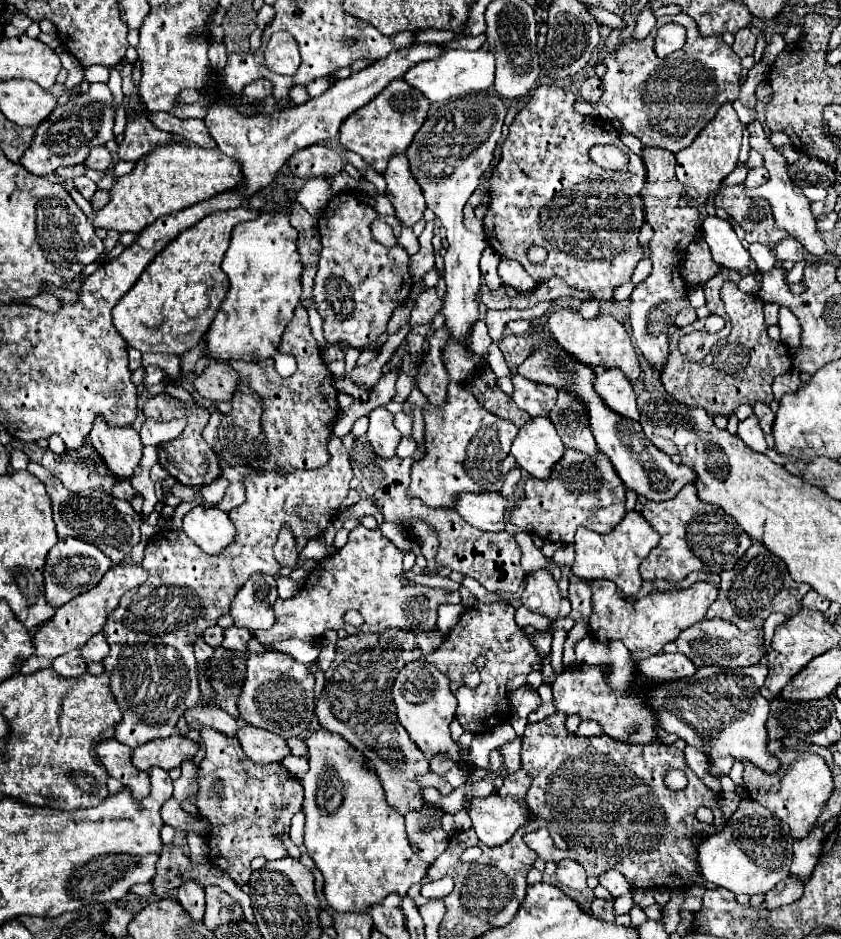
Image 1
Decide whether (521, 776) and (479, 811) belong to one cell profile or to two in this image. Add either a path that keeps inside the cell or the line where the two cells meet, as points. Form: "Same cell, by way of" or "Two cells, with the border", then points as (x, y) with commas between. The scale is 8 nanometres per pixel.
Two cells, with the border (497, 793), (503, 797), (515, 796), (518, 797), (518, 800), (523, 801)

